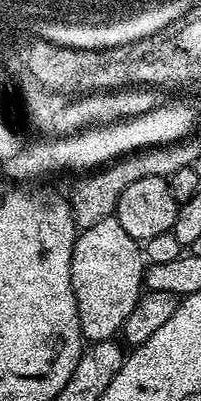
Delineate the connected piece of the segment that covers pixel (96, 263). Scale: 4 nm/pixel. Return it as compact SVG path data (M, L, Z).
M117 215L109 216L79 231L77 238L74 240L74 249L72 250L72 258L70 259L70 269L72 270L72 290L76 294L76 306L78 307L78 317L82 323L82 335L87 341L95 340L111 340L117 337L122 331L124 322L128 318L128 314L132 314L132 310L136 306L138 297L144 292L144 252L140 247L139 241L132 238L132 234L128 234L128 230L124 230L124 226L120 226Z

